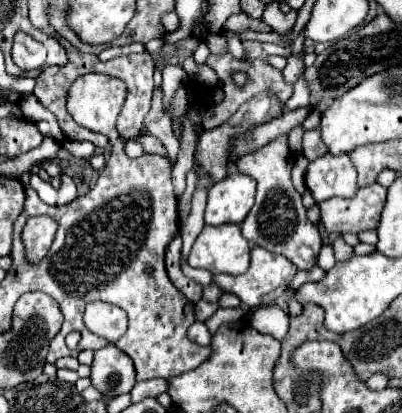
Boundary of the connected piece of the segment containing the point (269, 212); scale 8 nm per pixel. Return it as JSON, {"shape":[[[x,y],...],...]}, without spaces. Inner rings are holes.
{"shape":[[[287,137],[275,139],[267,147],[247,153],[237,161],[237,171],[253,177],[257,181],[257,199],[245,221],[241,223],[243,237],[251,245],[261,245],[263,249],[285,255],[299,269],[311,269],[317,265],[317,255],[321,251],[319,229],[307,219],[307,209],[301,203],[301,195],[291,183],[291,167],[295,163],[293,153],[287,147]]]}

